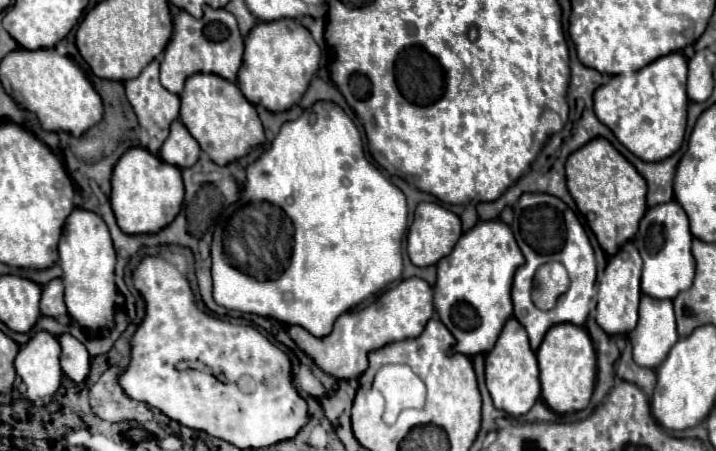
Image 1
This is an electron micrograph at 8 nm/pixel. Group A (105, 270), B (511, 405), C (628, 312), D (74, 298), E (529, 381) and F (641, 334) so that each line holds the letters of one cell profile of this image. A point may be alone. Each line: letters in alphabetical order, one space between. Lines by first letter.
A D
B E
C
F

